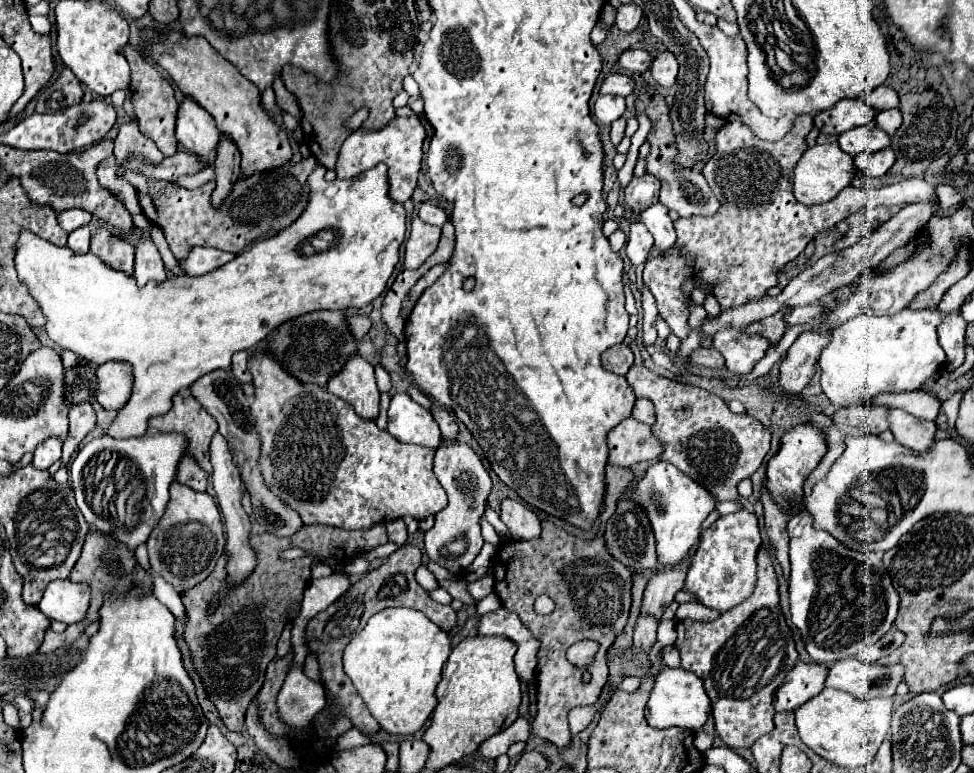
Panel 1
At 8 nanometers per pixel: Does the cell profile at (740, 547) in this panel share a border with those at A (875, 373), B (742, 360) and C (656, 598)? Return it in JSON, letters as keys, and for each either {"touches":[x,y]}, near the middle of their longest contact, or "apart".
{"A":"apart","B":"apart","C":{"touches":[687,572]}}

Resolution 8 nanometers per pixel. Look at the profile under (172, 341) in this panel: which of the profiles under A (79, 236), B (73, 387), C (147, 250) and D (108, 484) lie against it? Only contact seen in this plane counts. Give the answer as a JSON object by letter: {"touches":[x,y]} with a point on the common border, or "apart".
{"A":{"touches":[74,251]},"B":{"touches":[89,362]},"C":{"touches":[146,283]},"D":{"touches":[127,437]}}

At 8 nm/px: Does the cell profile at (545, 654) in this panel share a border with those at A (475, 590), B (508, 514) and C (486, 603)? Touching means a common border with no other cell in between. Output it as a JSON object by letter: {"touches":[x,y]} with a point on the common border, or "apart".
{"A":{"touches":[493,582]},"B":{"touches":[529,540]},"C":{"touches":[498,597]}}

